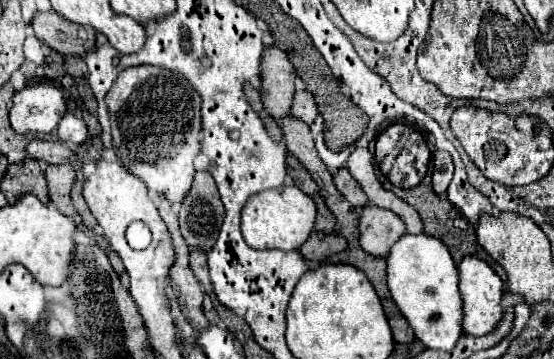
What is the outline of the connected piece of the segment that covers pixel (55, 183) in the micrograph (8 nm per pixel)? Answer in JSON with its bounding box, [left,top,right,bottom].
[45,164,77,218]

